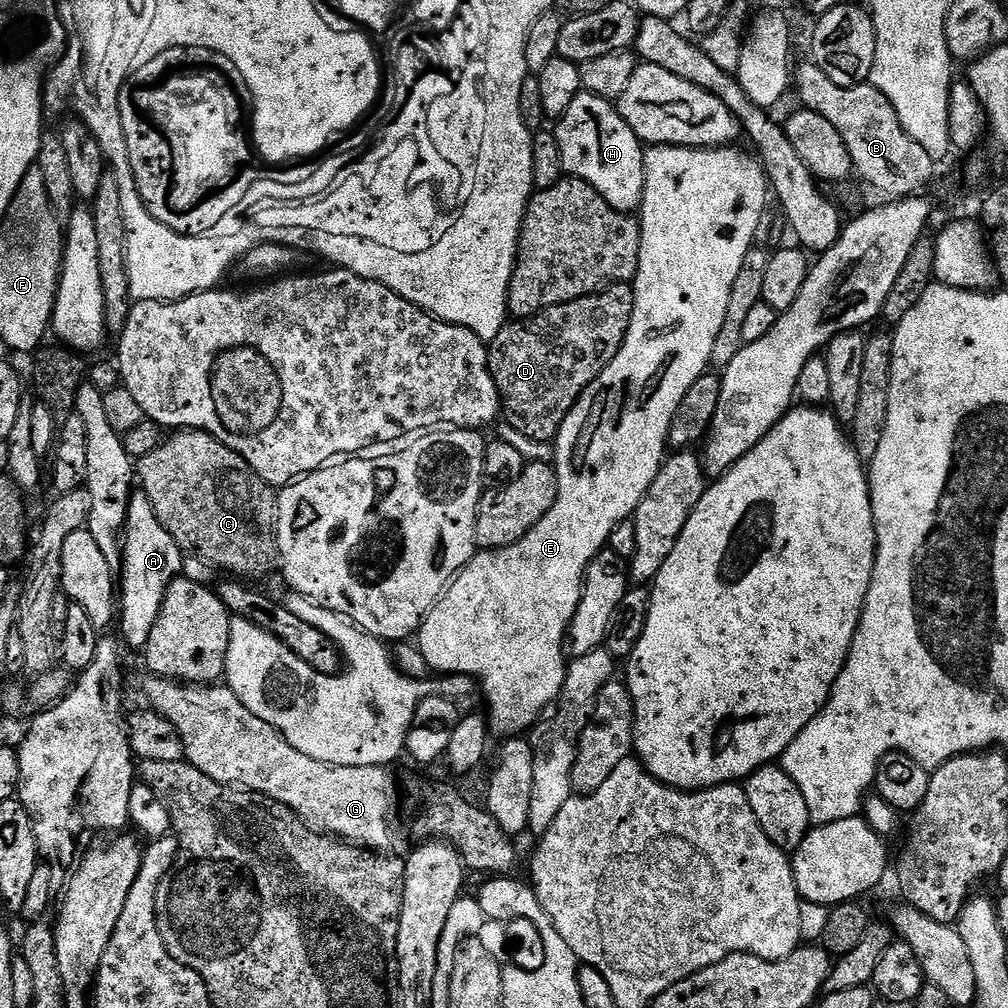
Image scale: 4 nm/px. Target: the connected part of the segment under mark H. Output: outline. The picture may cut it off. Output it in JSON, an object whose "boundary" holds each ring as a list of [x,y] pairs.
{"boundary":[[[581,91],[574,102],[570,102],[570,110],[559,117],[558,126],[554,131],[558,138],[558,150],[562,150],[562,166],[569,177],[584,180],[592,184],[610,206],[619,212],[635,213],[639,209],[644,197],[644,153],[645,145],[636,137],[634,130],[626,126],[626,122],[620,117],[620,109],[613,101],[604,100],[601,96],[595,96],[593,92]]]}

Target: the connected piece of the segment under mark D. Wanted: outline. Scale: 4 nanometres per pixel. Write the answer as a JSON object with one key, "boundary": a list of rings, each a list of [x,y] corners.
{"boundary":[[[612,284],[589,296],[578,298],[558,306],[543,308],[538,314],[525,320],[513,319],[487,345],[488,369],[500,392],[500,402],[506,420],[528,438],[538,442],[555,441],[566,414],[578,402],[580,395],[602,374],[602,370],[616,357],[626,334],[630,330],[630,318],[634,314],[633,285]]]}

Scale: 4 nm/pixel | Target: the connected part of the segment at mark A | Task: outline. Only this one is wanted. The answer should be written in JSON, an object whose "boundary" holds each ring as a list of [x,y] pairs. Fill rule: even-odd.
{"boundary":[[[143,492],[133,493],[127,512],[127,526],[124,531],[124,558],[121,561],[121,574],[118,584],[118,620],[121,637],[128,645],[142,650],[148,644],[153,624],[161,612],[166,590],[183,573],[186,559],[182,548],[174,542],[173,536],[150,506],[149,498]]]}

